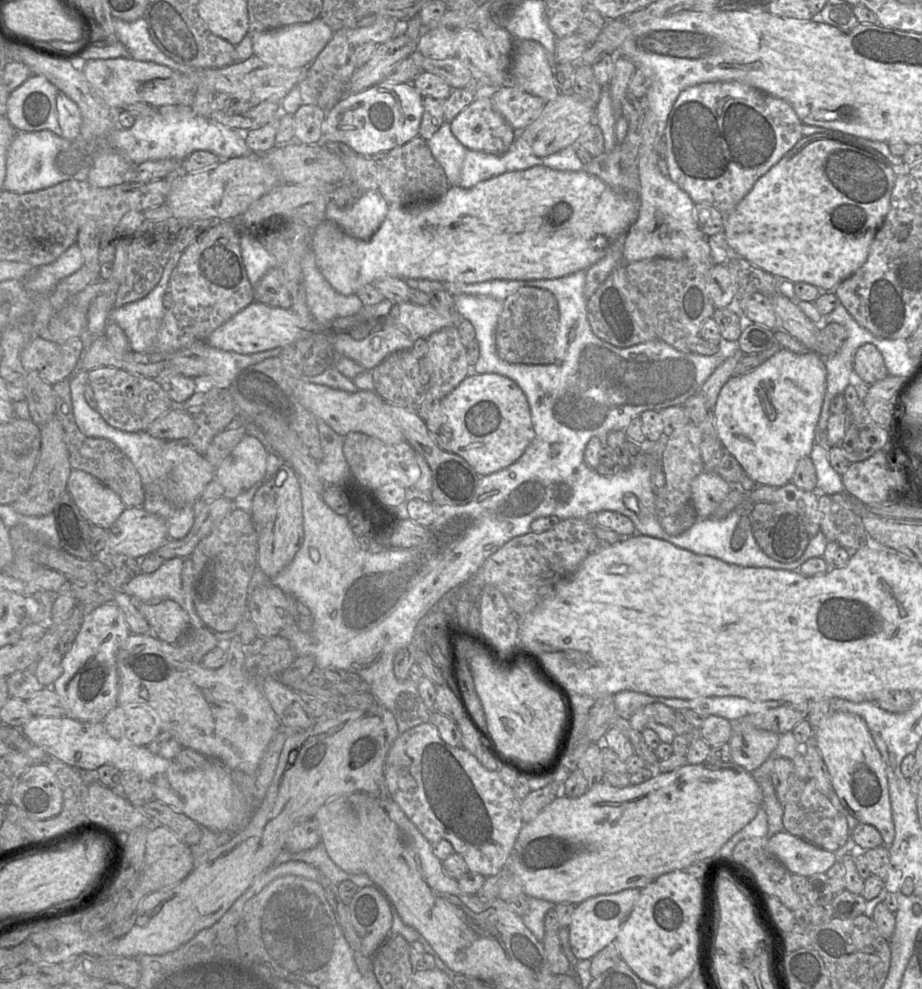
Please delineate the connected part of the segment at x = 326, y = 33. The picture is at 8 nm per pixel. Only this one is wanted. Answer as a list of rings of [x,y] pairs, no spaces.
[[[320,17],[308,23],[268,29],[252,35],[254,55],[266,63],[276,63],[288,69],[307,68],[331,40],[334,31]]]

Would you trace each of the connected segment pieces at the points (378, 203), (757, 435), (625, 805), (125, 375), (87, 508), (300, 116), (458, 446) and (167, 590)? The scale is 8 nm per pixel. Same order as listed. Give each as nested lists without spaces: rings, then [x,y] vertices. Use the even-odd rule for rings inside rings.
[[[367,190],[349,210],[340,209],[332,200],[326,206],[325,219],[349,236],[368,241],[384,221],[389,204],[378,190]]]
[[[781,348],[753,372],[732,376],[722,387],[714,408],[719,439],[725,452],[734,456],[760,485],[782,487],[791,482],[798,461],[810,455],[826,392],[826,376],[824,359],[817,353],[798,354]]]
[[[706,761],[696,765],[687,763],[672,772],[659,774],[643,784],[629,785],[625,788],[616,788],[605,782],[600,782],[592,785],[584,795],[578,798],[567,796],[556,798],[534,820],[524,823],[505,867],[518,876],[527,896],[554,904],[570,903],[577,905],[599,895],[614,894],[625,889],[642,889],[663,874],[677,870],[684,871],[685,868],[696,862],[715,858],[713,856],[718,853],[721,847],[756,816],[762,805],[762,800],[761,787],[751,772],[732,761]]]
[[[98,367],[88,372],[97,411],[114,428],[126,432],[146,431],[150,424],[170,410],[174,403],[162,386],[152,378],[132,374],[116,367]]]
[[[72,469],[67,490],[84,517],[105,530],[109,530],[127,508],[116,492],[82,470]]]
[[[302,104],[293,115],[294,141],[302,144],[320,143],[321,128],[326,112],[317,105]]]
[[[496,373],[469,374],[425,421],[437,445],[462,457],[480,476],[517,461],[535,438],[525,393],[510,378]]]
[[[181,557],[165,560],[155,572],[131,578],[123,591],[138,602],[158,604],[163,600],[173,600],[182,603],[184,561],[185,558]]]

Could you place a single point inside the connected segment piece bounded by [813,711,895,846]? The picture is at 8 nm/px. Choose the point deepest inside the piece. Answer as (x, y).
(858, 775)

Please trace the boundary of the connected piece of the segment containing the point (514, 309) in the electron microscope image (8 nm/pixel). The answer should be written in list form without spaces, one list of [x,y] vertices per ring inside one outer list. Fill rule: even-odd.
[[[536,287],[519,289],[503,301],[495,330],[497,355],[511,364],[553,364],[556,360],[554,343],[559,317],[557,299],[550,291]]]

